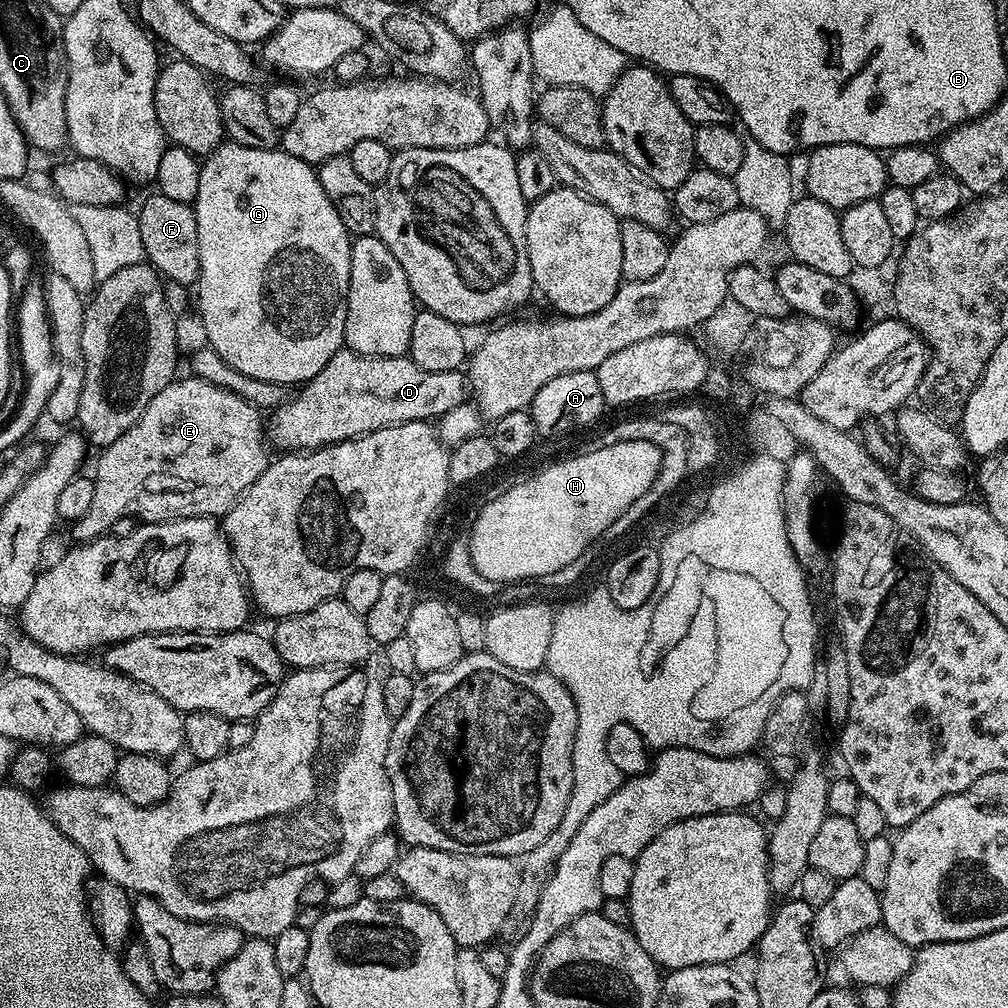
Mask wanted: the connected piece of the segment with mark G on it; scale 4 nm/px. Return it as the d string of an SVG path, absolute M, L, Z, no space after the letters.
M232 146L225 156L213 154L200 165L198 178L198 198L194 205L198 218L198 258L200 259L200 320L204 323L204 336L207 347L214 349L234 370L246 374L250 378L258 378L262 382L274 382L285 386L302 386L318 370L334 358L334 354L344 347L344 327L346 326L346 302L350 286L350 250L352 240L346 226L342 226L342 218L338 218L338 210L334 210L334 202L326 198L326 190L322 190L317 169L313 165L302 162L283 150L251 148L250 146Z

